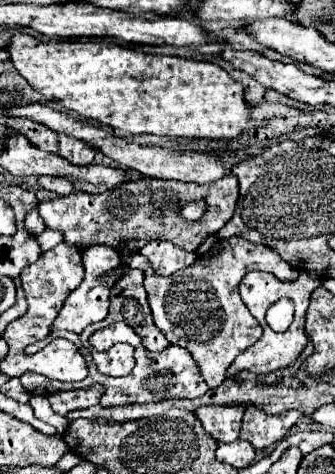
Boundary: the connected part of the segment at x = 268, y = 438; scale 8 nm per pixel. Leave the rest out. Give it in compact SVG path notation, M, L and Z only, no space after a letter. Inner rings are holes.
M247 407L243 415L243 427L239 439L249 441L255 449L267 449L273 443L281 441L299 417L301 413L295 411L283 413L279 417L269 417L267 413L261 413L261 409Z

